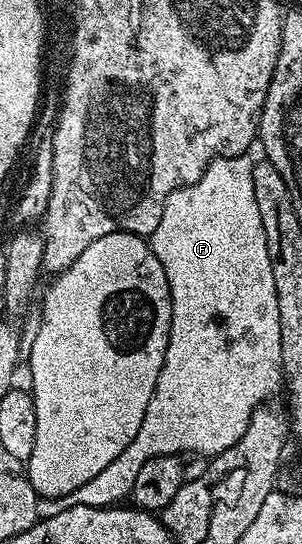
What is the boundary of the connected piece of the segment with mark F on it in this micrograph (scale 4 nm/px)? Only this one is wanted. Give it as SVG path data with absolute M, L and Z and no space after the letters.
M248 154L230 155L216 160L207 170L195 181L186 187L179 187L171 192L165 202L163 217L159 217L159 225L153 230L151 236L151 246L155 257L163 265L167 273L169 282L169 292L171 293L171 325L169 326L169 340L167 341L167 353L163 357L163 369L159 369L159 381L155 381L155 393L151 393L151 401L147 405L147 413L143 413L143 425L139 425L139 433L99 473L99 477L91 477L87 485L79 485L75 493L67 493L63 497L54 499L37 500L38 520L50 519L59 513L63 513L72 507L111 507L128 500L135 485L135 477L139 477L139 469L148 459L157 459L160 455L180 456L181 451L193 451L197 457L212 457L231 449L247 433L247 425L255 413L255 409L266 402L265 399L276 387L280 388L283 383L283 372L281 369L281 334L279 333L279 301L275 297L275 277L271 273L271 257L267 253L267 233L263 233L263 217L259 217L259 205L255 205L255 185L253 184L254 160L249 160Z

